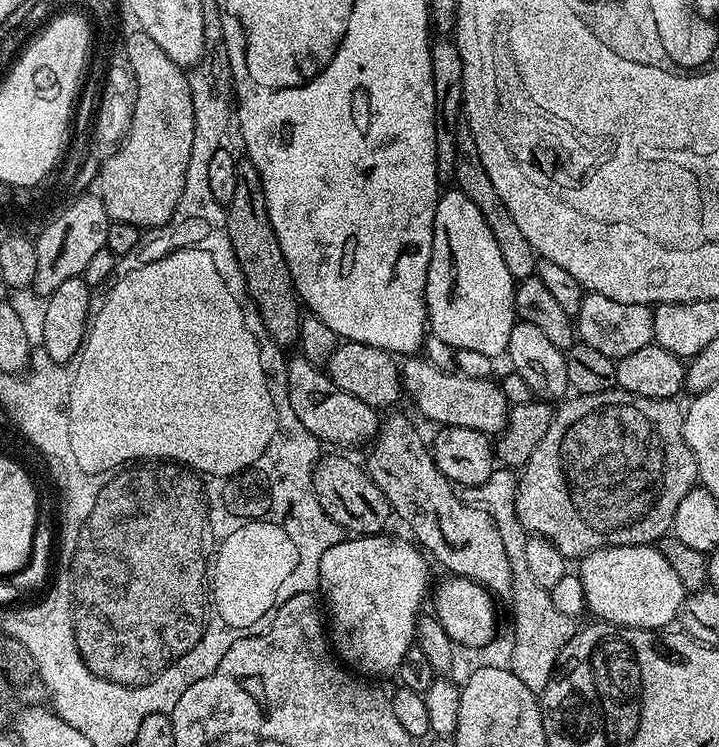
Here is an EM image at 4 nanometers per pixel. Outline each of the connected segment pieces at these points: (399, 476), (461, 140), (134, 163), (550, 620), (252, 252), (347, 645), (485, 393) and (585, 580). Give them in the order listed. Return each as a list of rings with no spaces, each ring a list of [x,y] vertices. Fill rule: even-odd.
[[[392,416],[379,425],[378,431],[371,441],[368,452],[366,471],[368,477],[386,494],[395,519],[401,520],[412,531],[411,539],[433,561],[437,560],[445,569],[445,573],[461,576],[470,582],[478,582],[493,597],[501,598],[512,588],[513,557],[506,554],[506,546],[502,546],[502,534],[498,534],[498,526],[494,526],[494,518],[485,508],[456,497],[457,489],[440,473],[434,462],[429,445],[424,444],[422,437],[416,433],[416,428],[404,416]]]
[[[467,126],[456,129],[456,157],[452,176],[454,181],[456,180],[455,187],[462,194],[466,194],[466,198],[470,198],[470,202],[474,202],[478,210],[482,210],[482,218],[486,218],[486,226],[490,226],[490,234],[494,234],[494,242],[498,242],[498,250],[502,250],[506,270],[510,270],[513,280],[519,282],[533,275],[538,263],[536,252],[530,246],[530,242],[526,242],[510,210],[506,210],[506,202],[498,198],[498,190],[494,190],[494,182],[490,182],[490,174],[486,174],[486,166],[482,166],[478,158],[478,146],[474,142],[474,134]]]
[[[133,32],[128,36],[129,40],[122,44],[122,50],[129,55],[130,62],[136,71],[137,80],[137,101],[134,107],[133,122],[130,123],[129,132],[126,134],[120,149],[114,155],[105,161],[101,166],[98,184],[98,195],[100,201],[106,206],[109,221],[130,222],[135,228],[147,230],[147,228],[160,228],[167,220],[171,221],[176,214],[176,207],[182,198],[182,190],[186,186],[186,166],[190,166],[190,150],[194,150],[194,102],[192,101],[192,91],[188,85],[188,76],[185,69],[176,65],[166,56],[164,50],[158,43],[146,35],[144,32]]]
[[[548,594],[536,595],[540,596],[520,596],[516,600],[516,621],[512,624],[516,641],[512,644],[510,669],[523,685],[539,694],[551,682],[558,658],[578,628],[572,618],[558,612]]]
[[[246,158],[236,165],[236,185],[234,198],[226,205],[228,226],[226,240],[232,243],[232,252],[240,263],[239,275],[248,287],[248,299],[260,311],[260,320],[268,331],[268,336],[276,344],[295,345],[300,339],[300,318],[302,305],[296,295],[296,287],[282,258],[282,246],[270,226],[270,218],[264,201],[264,191],[258,178],[258,170]]]
[[[388,534],[357,535],[355,538],[339,540],[320,559],[319,591],[324,592],[322,604],[326,609],[326,628],[330,633],[331,647],[353,673],[364,678],[399,673],[400,663],[414,646],[416,625],[422,616],[420,607],[423,604],[425,607],[430,592],[429,561],[415,543],[405,540],[391,540]]]
[[[408,358],[400,364],[400,383],[405,397],[412,399],[412,404],[428,420],[433,420],[436,426],[453,428],[454,426],[466,426],[470,430],[478,430],[485,434],[499,434],[503,432],[508,423],[508,399],[500,389],[499,383],[494,379],[483,380],[480,376],[455,376],[452,372],[443,372],[435,368],[428,360],[416,360],[420,358]]]
[[[623,544],[609,548],[595,548],[587,556],[579,557],[578,575],[582,590],[585,591],[587,611],[593,612],[597,621],[605,624],[615,624],[621,628],[646,628],[649,630],[664,630],[668,624],[680,615],[680,608],[684,604],[684,583],[674,574],[674,566],[666,562],[666,558],[659,547],[650,544]]]

